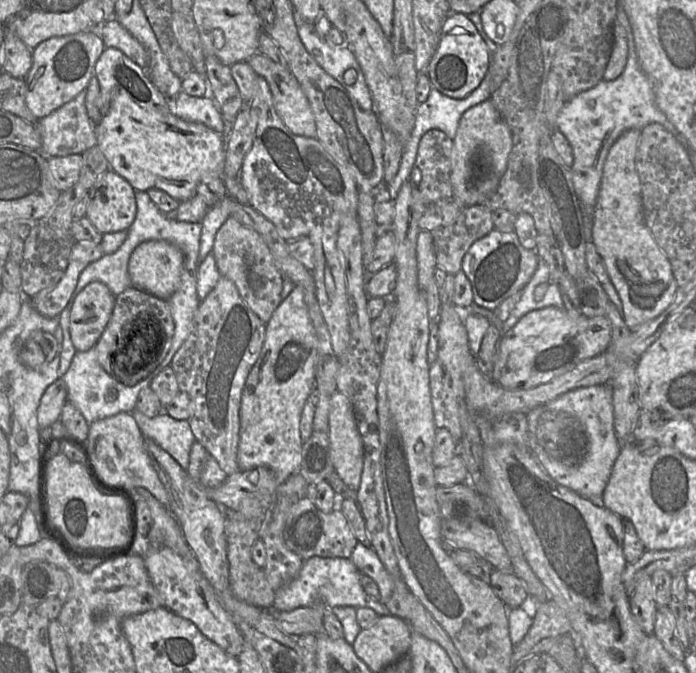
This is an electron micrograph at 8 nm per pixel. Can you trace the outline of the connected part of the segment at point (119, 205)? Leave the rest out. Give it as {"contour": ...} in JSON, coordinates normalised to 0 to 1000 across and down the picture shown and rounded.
{"contour":[[[161,253],[147,257],[129,285],[122,322],[147,348],[182,343],[195,321],[195,284]]]}

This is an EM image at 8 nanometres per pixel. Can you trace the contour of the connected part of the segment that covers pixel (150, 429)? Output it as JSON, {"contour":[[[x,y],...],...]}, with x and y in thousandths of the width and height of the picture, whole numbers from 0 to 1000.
{"contour":[[[191,611],[191,618],[210,654],[220,654],[269,700],[276,661],[282,657],[270,624],[253,624],[237,611],[214,621]]]}

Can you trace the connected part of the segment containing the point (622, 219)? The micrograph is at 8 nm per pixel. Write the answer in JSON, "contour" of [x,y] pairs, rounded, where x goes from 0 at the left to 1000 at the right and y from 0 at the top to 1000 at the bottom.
{"contour":[[[898,195],[879,215],[866,259],[851,336],[851,361],[865,382],[894,450],[894,471],[908,490],[945,471],[967,447],[974,423],[964,388],[944,364],[927,331],[922,282],[912,247],[920,195]]]}

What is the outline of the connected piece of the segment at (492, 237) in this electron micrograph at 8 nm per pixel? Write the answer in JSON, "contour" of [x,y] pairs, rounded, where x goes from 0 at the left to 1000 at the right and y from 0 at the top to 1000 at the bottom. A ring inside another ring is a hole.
{"contour":[[[707,342],[681,360],[665,382],[662,403],[674,415],[680,431],[680,452],[711,461],[727,443],[750,429],[767,407],[776,383],[770,371],[753,368],[739,343],[731,346]]]}

